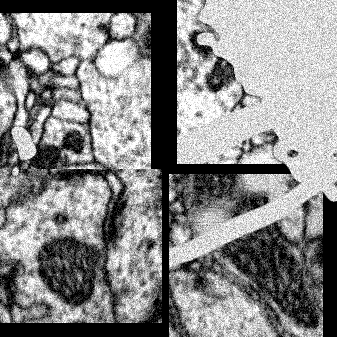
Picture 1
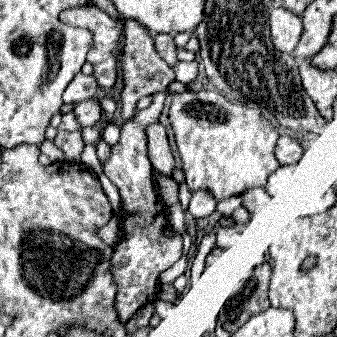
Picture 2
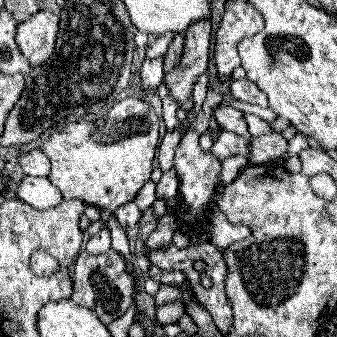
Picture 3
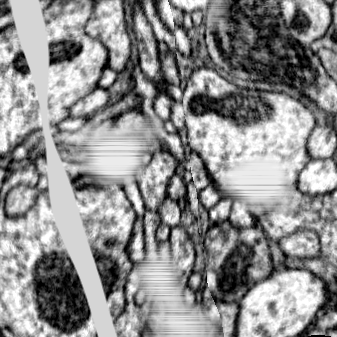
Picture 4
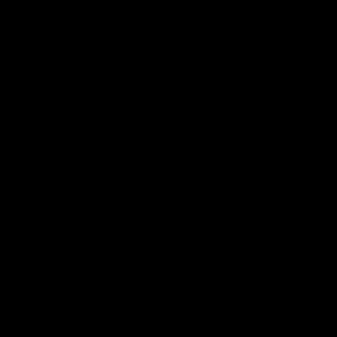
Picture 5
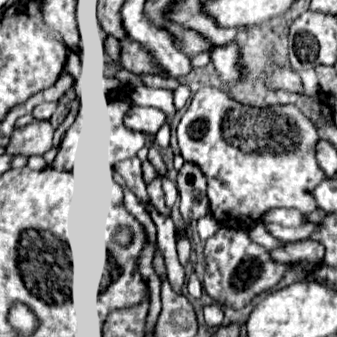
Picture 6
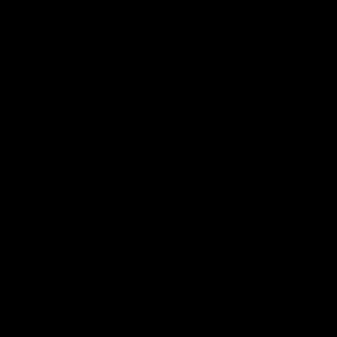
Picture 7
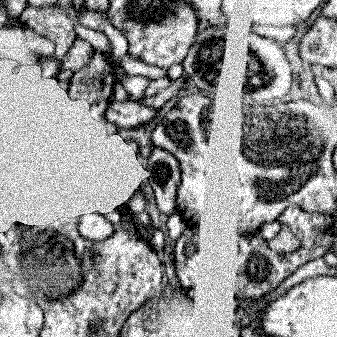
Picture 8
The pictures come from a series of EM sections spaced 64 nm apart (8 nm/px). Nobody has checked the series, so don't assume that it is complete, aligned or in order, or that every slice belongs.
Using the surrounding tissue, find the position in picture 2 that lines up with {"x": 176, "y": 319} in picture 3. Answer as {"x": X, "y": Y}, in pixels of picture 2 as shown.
{"x": 161, "y": 311}

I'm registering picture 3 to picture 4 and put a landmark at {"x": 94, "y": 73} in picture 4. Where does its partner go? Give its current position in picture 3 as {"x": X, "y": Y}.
{"x": 255, "y": 67}

